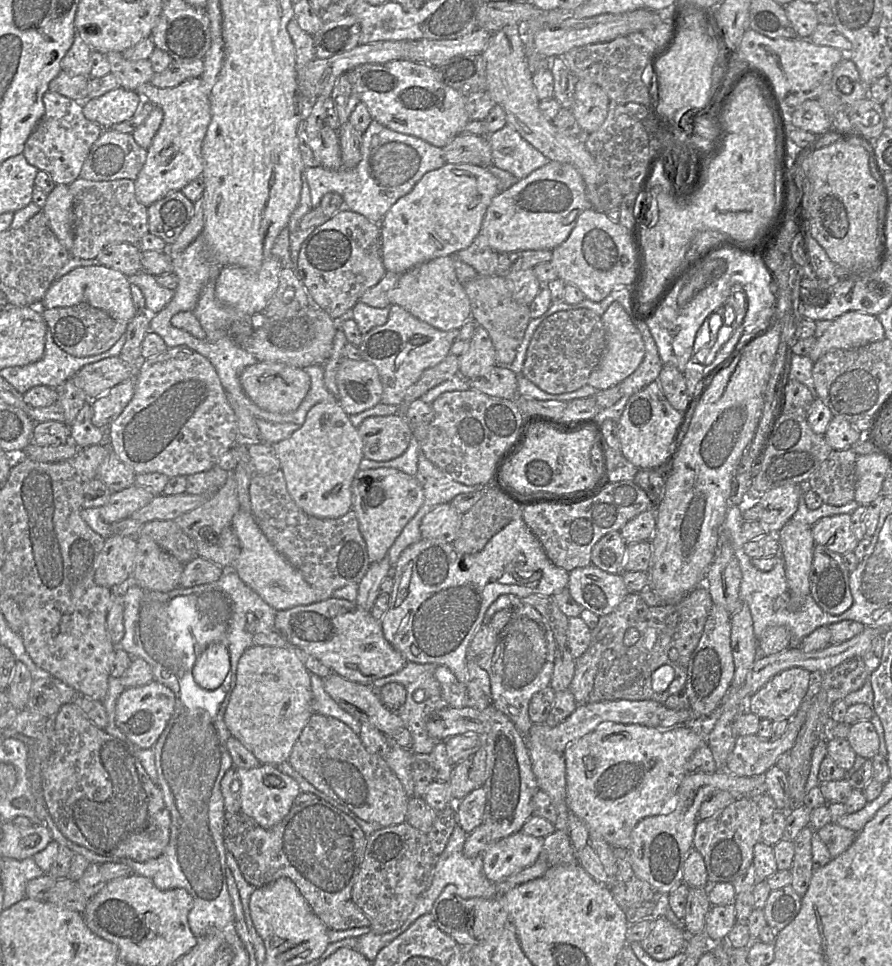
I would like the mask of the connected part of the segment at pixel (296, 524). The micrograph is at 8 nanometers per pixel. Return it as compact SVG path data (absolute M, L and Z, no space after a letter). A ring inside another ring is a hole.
M281 469L268 474L253 474L249 495L251 512L258 526L276 551L302 574L305 581L314 590L318 602L333 598L333 593L336 590L348 584L360 583L370 566L370 559L365 540L360 532L357 516L352 509L336 519L308 515L296 505L289 494Z

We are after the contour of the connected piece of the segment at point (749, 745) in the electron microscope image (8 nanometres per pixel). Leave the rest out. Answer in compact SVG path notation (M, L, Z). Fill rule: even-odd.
M804 699L799 710L789 719L785 732L778 738L761 739L757 735L737 736L735 747L727 758L726 771L743 777L765 775L776 765L777 759L794 746L810 705L811 701Z

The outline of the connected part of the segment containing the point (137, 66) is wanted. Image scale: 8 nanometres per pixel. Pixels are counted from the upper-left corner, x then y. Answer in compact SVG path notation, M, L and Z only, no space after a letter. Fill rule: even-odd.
M112 51L105 54L110 70L116 76L122 88L134 91L138 86L144 83L150 83L154 75L149 59L138 61L128 60L123 53Z

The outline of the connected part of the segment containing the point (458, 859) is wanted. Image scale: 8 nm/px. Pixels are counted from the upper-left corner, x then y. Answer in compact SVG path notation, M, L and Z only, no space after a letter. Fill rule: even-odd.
M455 826L445 849L436 858L434 869L434 877L430 887L417 900L414 909L402 924L402 930L409 926L420 916L430 913L433 903L438 898L443 889L451 884L456 887L457 894L464 899L469 898L492 898L496 896L496 885L494 882L487 879L483 871L482 855L467 857L463 853L463 846L467 837L467 833L460 827Z

